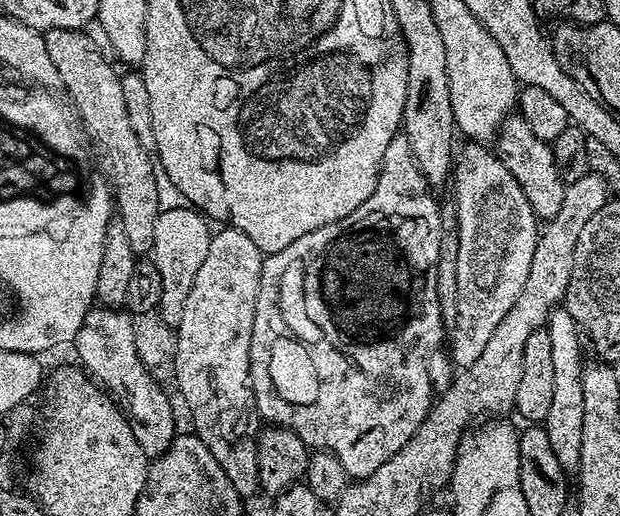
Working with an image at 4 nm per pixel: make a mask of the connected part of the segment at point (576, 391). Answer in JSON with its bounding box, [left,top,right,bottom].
[544,308,584,472]

